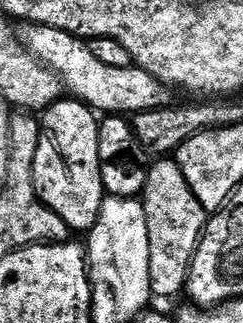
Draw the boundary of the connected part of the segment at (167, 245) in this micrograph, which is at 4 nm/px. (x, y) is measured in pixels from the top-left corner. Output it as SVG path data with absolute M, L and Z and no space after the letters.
M174 158L159 159L147 168L147 184L141 196L148 218L149 235L149 277L151 294L163 299L171 299L187 286L187 275L191 272L191 262L195 248L209 218L201 201L193 193L185 173Z

